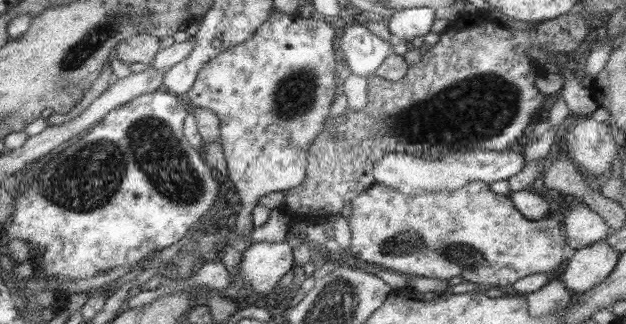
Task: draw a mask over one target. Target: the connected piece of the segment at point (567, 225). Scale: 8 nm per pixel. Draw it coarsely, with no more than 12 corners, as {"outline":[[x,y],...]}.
{"outline":[[581,202],[564,213],[573,251],[606,238],[607,226]]}

